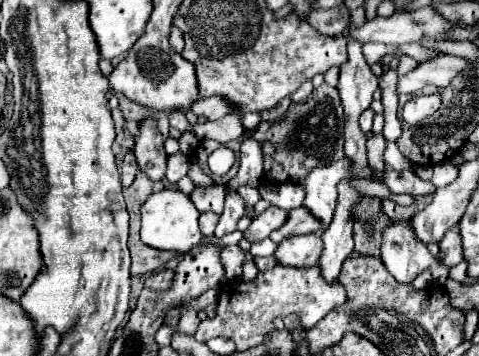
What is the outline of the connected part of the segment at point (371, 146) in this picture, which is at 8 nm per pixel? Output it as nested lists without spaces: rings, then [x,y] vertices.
[[[375,135],[373,139],[367,141],[367,153],[369,153],[369,163],[375,171],[383,173],[383,149],[385,149],[385,139],[381,135]]]

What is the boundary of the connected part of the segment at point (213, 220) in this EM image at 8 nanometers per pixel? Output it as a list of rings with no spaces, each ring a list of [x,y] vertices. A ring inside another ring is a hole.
[[[213,212],[201,213],[201,217],[199,217],[199,229],[201,229],[203,237],[207,237],[207,239],[213,237],[213,224],[217,224],[218,220],[219,215]]]

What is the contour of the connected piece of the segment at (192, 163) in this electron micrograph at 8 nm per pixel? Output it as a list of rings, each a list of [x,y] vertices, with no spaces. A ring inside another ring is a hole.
[[[195,155],[189,157],[189,173],[187,173],[187,177],[189,177],[197,187],[215,187],[215,185],[217,185],[217,183],[201,169],[201,165],[199,165],[199,161],[197,161]]]

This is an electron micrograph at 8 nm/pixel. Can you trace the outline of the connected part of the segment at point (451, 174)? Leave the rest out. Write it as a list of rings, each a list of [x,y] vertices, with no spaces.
[[[443,161],[433,165],[432,183],[436,187],[444,187],[455,181],[458,177],[458,168],[449,161]]]

